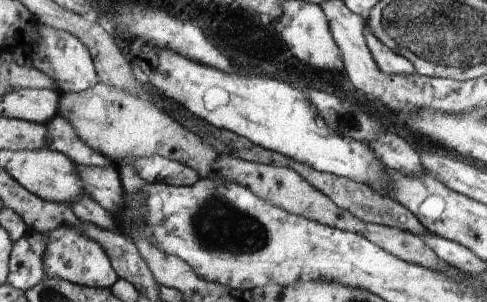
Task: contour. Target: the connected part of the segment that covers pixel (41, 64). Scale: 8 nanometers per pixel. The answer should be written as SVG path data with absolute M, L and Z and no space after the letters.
M39 22L38 24L37 35L39 35L40 43L36 45L38 48L32 55L33 66L55 81L56 91L61 95L95 87L99 81L97 67L94 65L94 60L87 46L83 45L78 37L71 35L68 31L53 29L53 27Z

